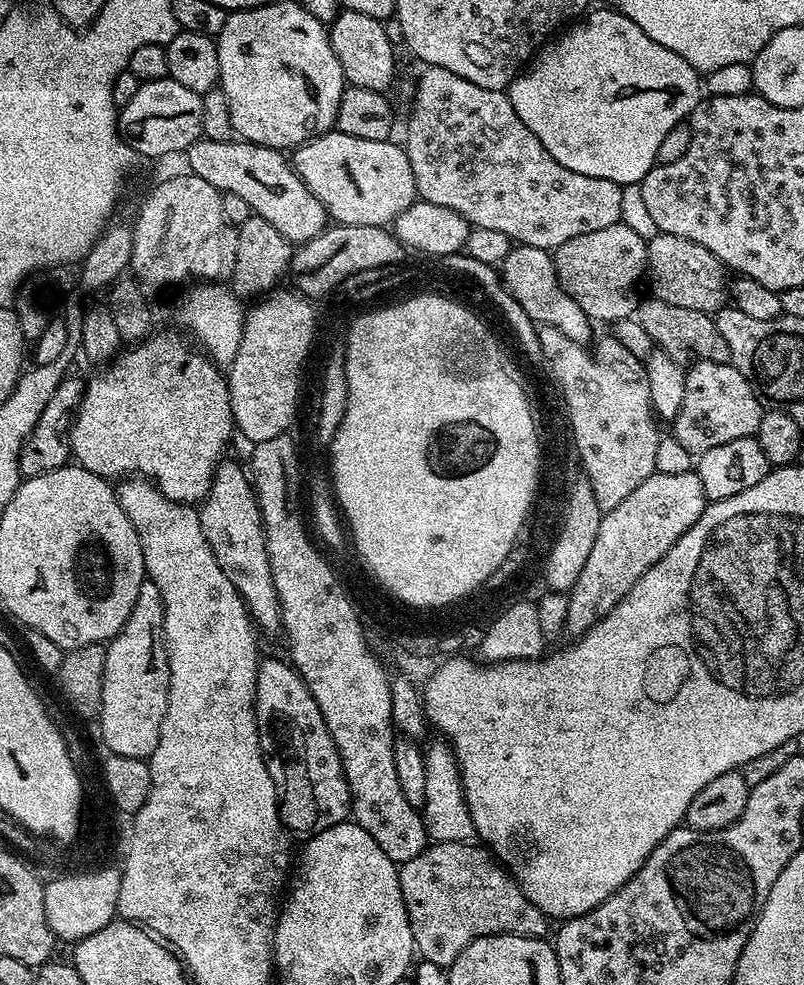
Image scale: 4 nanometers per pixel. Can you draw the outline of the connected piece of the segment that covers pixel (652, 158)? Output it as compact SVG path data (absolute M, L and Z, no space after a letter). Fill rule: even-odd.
M608 6L598 9L597 12L591 12L589 11L583 19L573 23L567 31L560 34L565 34L565 36L557 35L555 37L555 40L557 39L556 44L549 43L508 85L506 91L514 106L514 114L518 114L518 118L522 118L522 122L526 122L526 126L530 126L530 134L534 134L534 138L538 138L538 142L542 142L542 146L546 146L548 153L558 162L562 162L562 166L566 166L578 174L586 174L594 178L606 178L621 186L639 184L645 174L656 167L658 146L666 138L667 132L674 130L674 126L685 123L691 117L696 105L700 103L702 99L702 93L700 93L702 76L694 66L690 66L690 62L686 62L686 58L678 58L678 54L674 54L674 50L666 50L666 46L658 46L658 42L654 42L654 38L642 34L642 30L638 30L638 26L634 26L634 22L630 22L630 18L626 18L620 12Z

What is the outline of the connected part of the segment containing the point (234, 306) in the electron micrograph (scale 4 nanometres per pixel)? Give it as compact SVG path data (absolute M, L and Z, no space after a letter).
M196 282L192 285L193 288L181 298L176 308L176 316L185 328L183 331L207 353L213 364L231 366L238 354L244 329L246 308L240 305L243 304L241 297L220 282Z

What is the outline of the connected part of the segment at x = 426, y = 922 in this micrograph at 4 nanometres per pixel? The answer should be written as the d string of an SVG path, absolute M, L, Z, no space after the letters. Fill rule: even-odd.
M468 842L463 844L429 843L418 858L399 865L402 902L412 931L412 942L425 961L447 969L467 946L464 940L484 936L484 928L500 924L488 912L488 892L468 892Z

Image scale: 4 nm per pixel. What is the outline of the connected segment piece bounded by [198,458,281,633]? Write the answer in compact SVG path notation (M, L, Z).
M228 458L223 462L216 465L216 475L210 486L207 496L204 497L202 503L199 505L198 511L200 514L200 521L202 522L202 534L206 534L206 542L210 542L210 550L214 550L214 558L218 558L218 566L222 566L222 574L226 574L226 578L230 578L232 585L238 590L238 594L247 604L249 613L254 621L255 627L257 629L265 628L268 632L279 633L281 631L280 627L280 603L278 602L276 591L274 590L274 578L270 574L270 560L268 558L268 551L266 550L266 542L264 541L264 523L260 517L260 507L256 501L256 490L252 487L252 482L247 471L244 472L239 468L241 465L237 463L235 459Z

